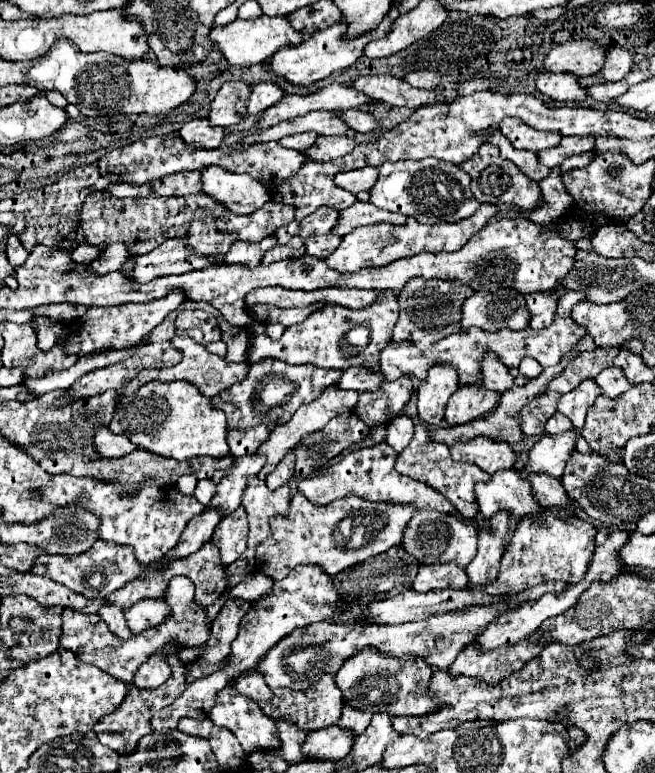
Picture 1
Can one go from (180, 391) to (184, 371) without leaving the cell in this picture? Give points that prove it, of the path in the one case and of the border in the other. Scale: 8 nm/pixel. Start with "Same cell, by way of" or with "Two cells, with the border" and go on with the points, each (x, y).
Two cells, with the border (121, 395), (133, 395), (142, 385), (146, 385), (150, 381), (187, 381), (196, 386), (202, 395), (211, 398)

